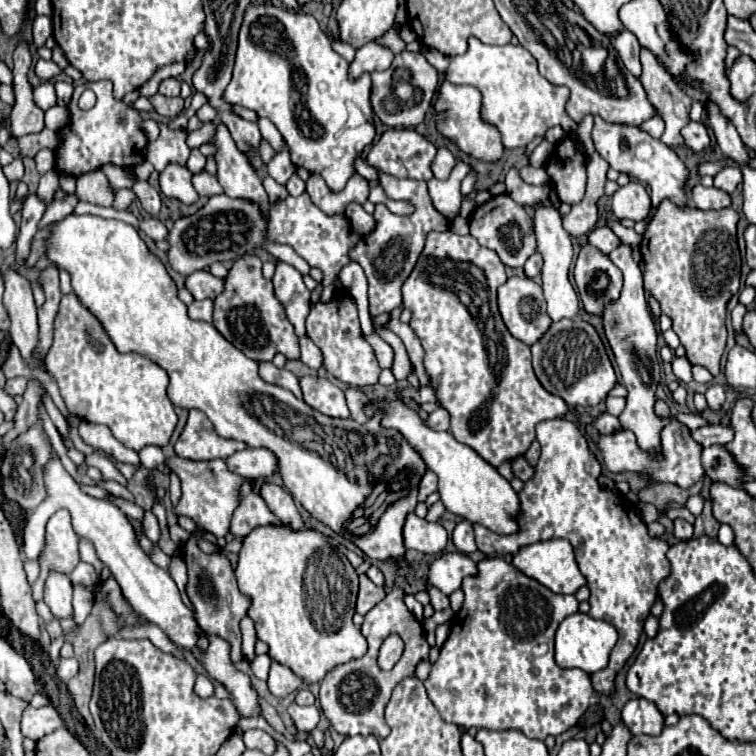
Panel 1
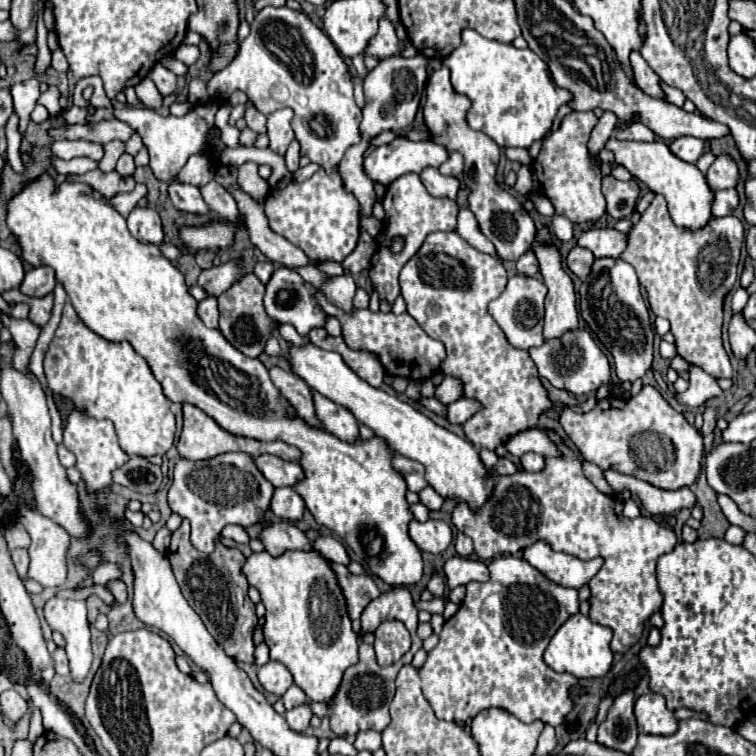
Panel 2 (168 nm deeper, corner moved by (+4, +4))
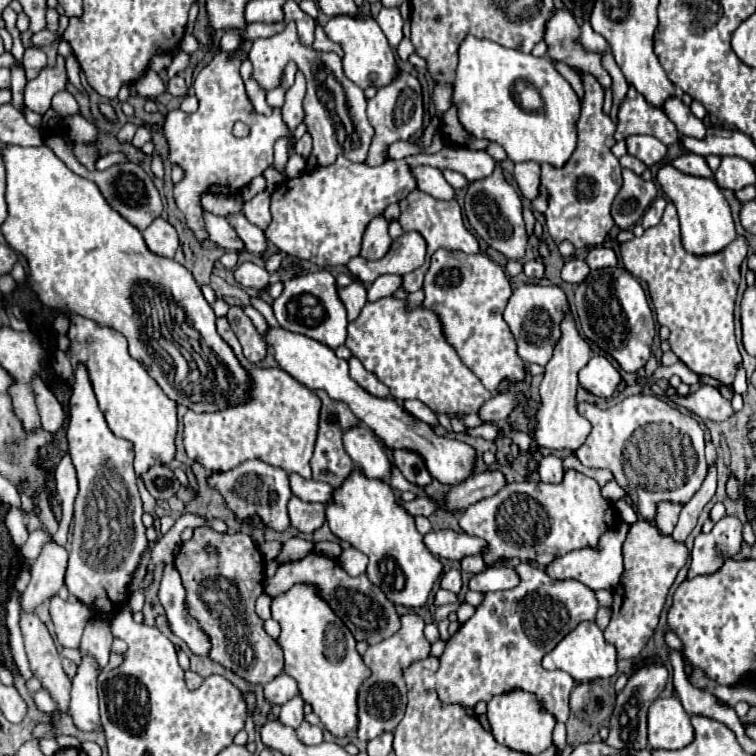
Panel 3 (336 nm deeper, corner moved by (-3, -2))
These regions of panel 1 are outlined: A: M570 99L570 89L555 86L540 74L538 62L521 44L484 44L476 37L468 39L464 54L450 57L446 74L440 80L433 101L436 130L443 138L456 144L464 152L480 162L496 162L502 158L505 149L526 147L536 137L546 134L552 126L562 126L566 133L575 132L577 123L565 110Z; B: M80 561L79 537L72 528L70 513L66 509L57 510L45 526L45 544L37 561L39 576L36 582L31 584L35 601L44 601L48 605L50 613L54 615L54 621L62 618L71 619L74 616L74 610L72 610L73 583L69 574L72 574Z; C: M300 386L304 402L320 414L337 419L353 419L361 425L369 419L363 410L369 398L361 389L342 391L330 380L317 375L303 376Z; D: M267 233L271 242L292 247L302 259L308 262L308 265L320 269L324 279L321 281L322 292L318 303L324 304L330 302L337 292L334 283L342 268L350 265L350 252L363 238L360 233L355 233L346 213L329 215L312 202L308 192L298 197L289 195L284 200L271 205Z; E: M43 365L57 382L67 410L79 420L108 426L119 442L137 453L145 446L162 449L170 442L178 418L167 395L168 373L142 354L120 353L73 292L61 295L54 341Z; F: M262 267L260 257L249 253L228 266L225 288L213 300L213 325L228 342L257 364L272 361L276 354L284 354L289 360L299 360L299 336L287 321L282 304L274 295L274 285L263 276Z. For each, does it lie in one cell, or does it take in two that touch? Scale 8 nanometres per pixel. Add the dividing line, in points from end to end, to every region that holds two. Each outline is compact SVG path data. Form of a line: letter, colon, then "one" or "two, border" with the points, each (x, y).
A: two, border (443, 78), (478, 90), (481, 94), (480, 117), (497, 130), (505, 148)
B: two, border (68, 575), (66, 573), (51, 572), (47, 576), (42, 588), (43, 600)
C: two, border (345, 391), (344, 397), (351, 418)
D: one
E: one
F: one

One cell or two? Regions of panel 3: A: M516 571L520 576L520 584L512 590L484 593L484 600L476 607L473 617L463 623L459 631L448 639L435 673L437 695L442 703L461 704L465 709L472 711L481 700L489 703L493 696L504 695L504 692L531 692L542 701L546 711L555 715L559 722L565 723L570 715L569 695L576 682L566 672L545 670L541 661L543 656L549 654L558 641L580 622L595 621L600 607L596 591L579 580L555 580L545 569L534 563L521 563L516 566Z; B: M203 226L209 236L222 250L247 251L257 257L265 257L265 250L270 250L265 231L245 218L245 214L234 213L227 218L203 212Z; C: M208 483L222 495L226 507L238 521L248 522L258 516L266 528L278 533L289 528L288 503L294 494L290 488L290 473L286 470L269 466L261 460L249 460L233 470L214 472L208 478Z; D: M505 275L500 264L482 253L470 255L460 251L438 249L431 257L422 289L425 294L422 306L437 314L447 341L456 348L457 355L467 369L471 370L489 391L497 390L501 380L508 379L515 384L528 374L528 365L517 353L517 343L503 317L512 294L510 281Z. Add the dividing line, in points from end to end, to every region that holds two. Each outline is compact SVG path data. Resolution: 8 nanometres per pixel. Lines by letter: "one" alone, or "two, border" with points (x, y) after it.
A: one
B: two, border (227, 218), (237, 234), (246, 250)
C: one
D: one

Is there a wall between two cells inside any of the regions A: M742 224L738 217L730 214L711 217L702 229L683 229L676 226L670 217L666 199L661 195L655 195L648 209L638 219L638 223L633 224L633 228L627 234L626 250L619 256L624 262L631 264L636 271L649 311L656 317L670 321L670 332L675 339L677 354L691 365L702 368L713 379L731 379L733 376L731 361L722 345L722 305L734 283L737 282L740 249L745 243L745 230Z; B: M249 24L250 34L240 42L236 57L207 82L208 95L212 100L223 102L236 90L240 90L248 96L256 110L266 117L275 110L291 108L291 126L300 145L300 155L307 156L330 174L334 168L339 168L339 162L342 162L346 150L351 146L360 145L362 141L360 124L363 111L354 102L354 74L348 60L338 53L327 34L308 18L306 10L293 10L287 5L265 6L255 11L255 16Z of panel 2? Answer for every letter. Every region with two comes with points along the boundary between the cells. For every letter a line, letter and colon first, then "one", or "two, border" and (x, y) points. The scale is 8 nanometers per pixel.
A: one
B: one

